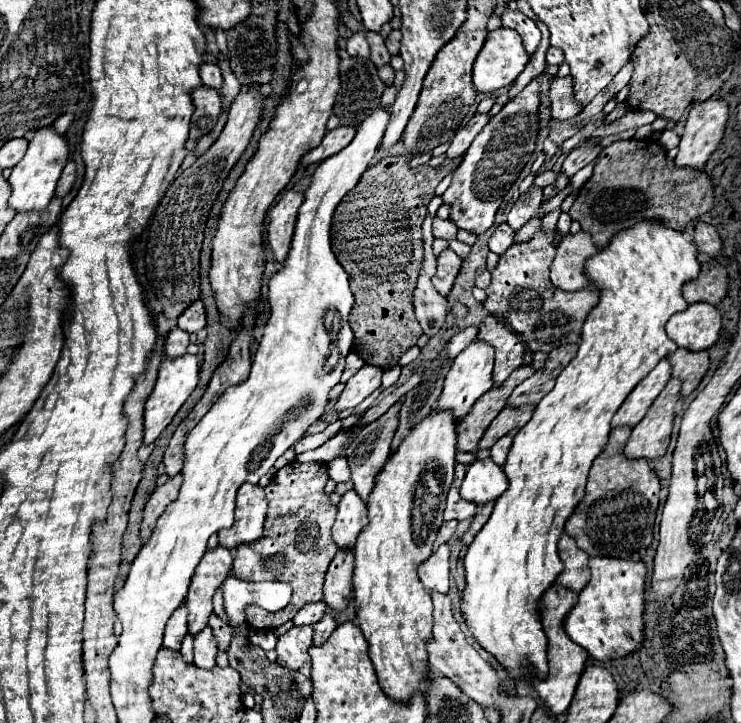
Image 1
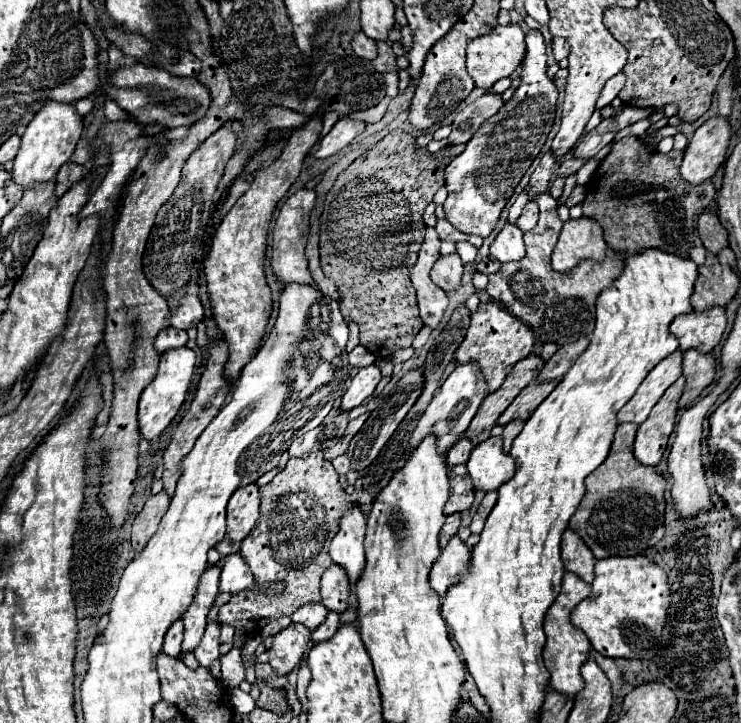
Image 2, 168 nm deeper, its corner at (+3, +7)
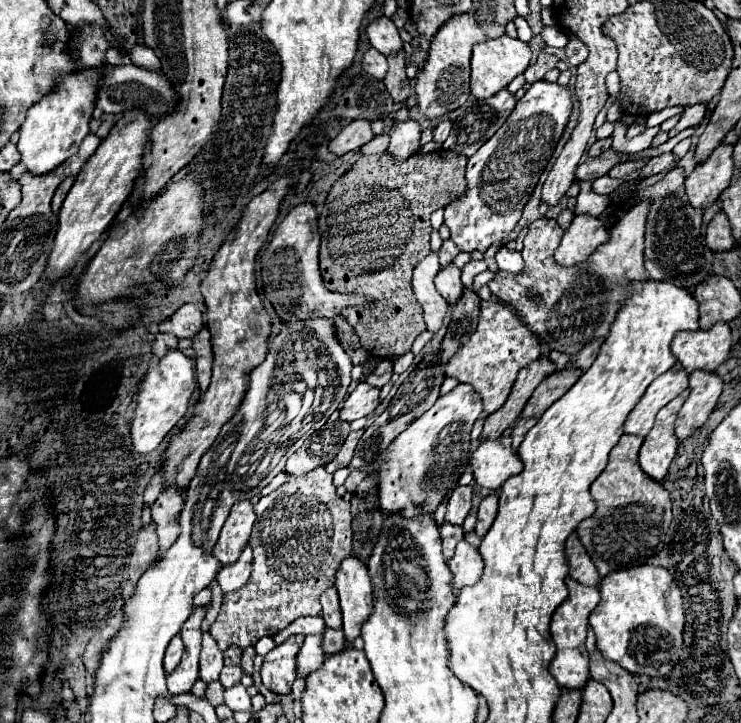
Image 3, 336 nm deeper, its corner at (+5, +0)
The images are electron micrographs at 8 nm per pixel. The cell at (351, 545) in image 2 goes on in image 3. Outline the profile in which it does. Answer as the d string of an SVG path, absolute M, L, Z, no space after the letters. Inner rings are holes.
M350 554L340 562L340 568L336 572L336 590L344 614L342 630L346 638L352 642L356 636L360 636L360 628L374 606L368 568L362 560L358 560L358 556Z

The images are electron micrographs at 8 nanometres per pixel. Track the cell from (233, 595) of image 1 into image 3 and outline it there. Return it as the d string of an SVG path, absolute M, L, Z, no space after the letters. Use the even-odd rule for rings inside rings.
M248 546L234 564L226 564L220 568L216 582L220 584L222 594L228 594L228 592L242 588L250 578L250 570L252 570L252 550Z

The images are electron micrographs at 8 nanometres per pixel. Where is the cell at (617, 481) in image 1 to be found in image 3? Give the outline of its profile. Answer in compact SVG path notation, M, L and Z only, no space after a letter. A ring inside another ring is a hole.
M622 434L610 452L608 466L590 486L596 512L584 518L576 528L580 542L602 578L608 572L626 570L628 564L646 564L652 556L656 556L662 550L664 534L672 520L670 494L660 482L646 476L638 466L638 450L642 440L644 438L640 436Z

